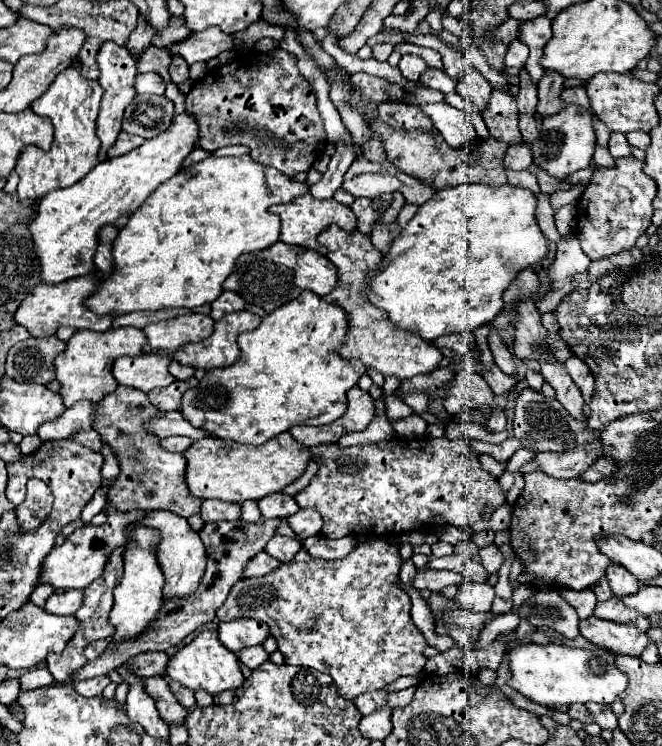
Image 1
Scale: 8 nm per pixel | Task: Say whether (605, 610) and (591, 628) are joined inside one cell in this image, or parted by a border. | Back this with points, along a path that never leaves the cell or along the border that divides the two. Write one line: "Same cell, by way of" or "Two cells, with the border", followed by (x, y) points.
Two cells, with the border (593, 616), (596, 616), (600, 619), (605, 619), (606, 621), (613, 621), (614, 623), (630, 624), (640, 629), (640, 631), (648, 632)

